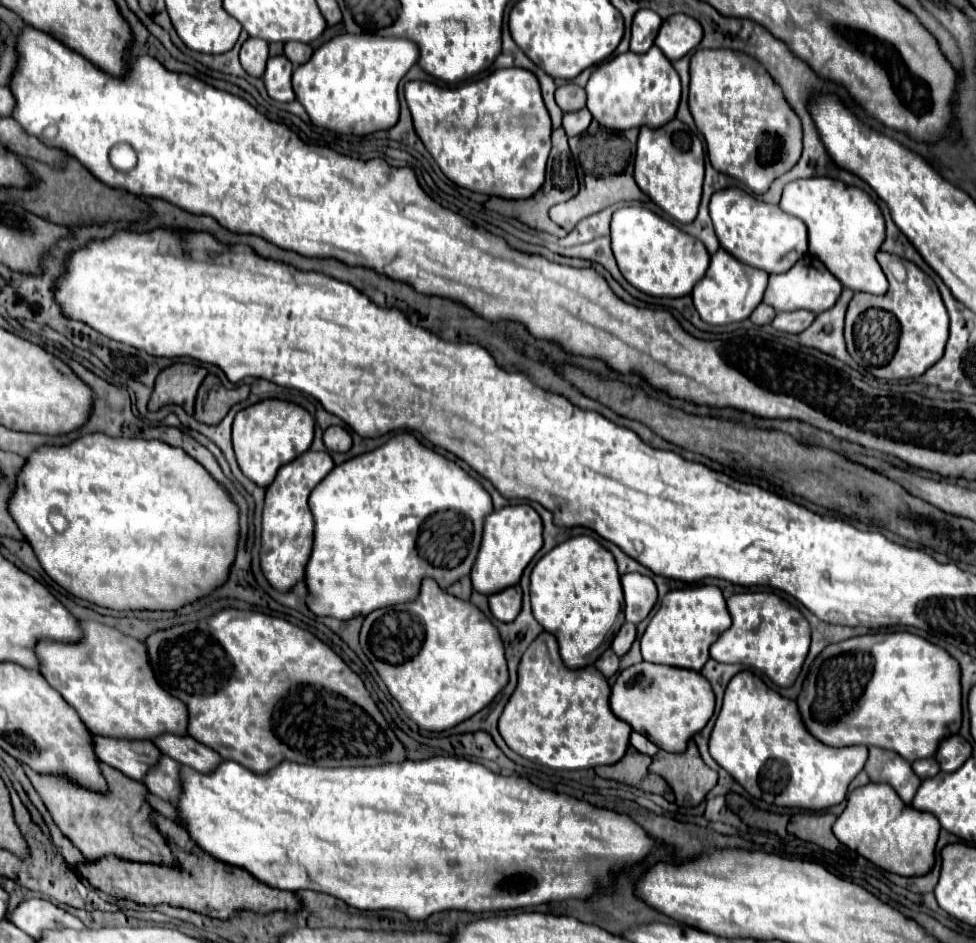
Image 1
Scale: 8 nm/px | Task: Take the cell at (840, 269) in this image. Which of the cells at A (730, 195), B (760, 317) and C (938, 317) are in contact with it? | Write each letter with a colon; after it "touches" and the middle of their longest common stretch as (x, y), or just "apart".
A: touches (801, 220)
B: apart
C: touches (882, 271)

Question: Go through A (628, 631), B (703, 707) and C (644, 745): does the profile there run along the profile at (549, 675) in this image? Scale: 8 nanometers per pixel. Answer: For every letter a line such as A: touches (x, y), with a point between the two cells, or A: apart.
A: apart
B: touches (615, 714)
C: touches (629, 738)

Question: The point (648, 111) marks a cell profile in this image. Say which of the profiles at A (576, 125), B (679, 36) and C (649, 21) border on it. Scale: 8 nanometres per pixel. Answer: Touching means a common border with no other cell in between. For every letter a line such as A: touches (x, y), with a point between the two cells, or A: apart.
A: touches (589, 112)
B: touches (663, 52)
C: touches (642, 52)

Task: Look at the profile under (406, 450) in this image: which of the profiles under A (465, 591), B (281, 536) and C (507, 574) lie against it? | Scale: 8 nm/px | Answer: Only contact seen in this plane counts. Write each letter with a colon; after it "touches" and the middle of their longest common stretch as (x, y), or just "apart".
A: touches (457, 580)
B: touches (314, 520)
C: touches (480, 542)

